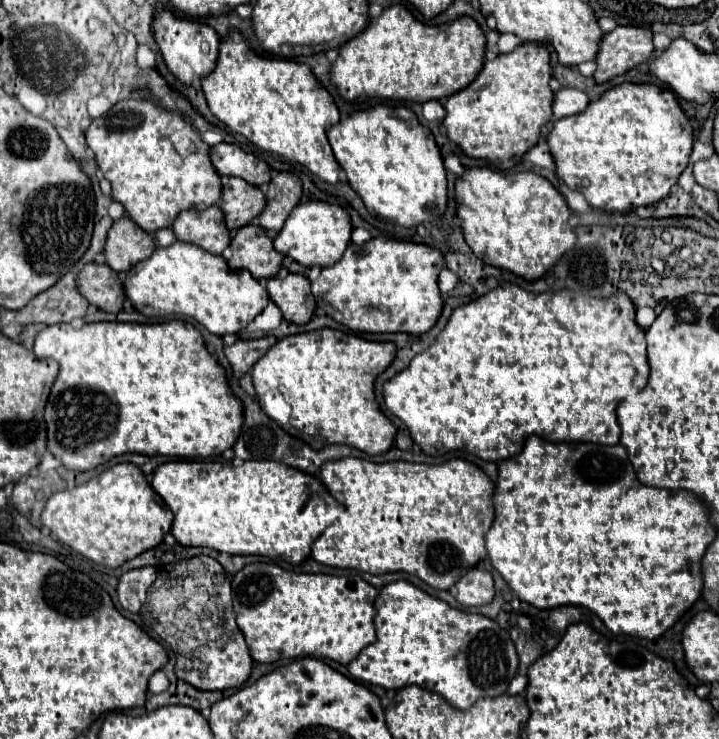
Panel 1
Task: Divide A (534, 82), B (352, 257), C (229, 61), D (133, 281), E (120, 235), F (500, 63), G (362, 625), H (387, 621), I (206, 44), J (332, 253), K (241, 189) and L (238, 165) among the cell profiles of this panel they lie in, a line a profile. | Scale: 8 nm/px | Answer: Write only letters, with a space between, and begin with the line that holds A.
A F
B
C
D
E
G
H
I
J
K
L

